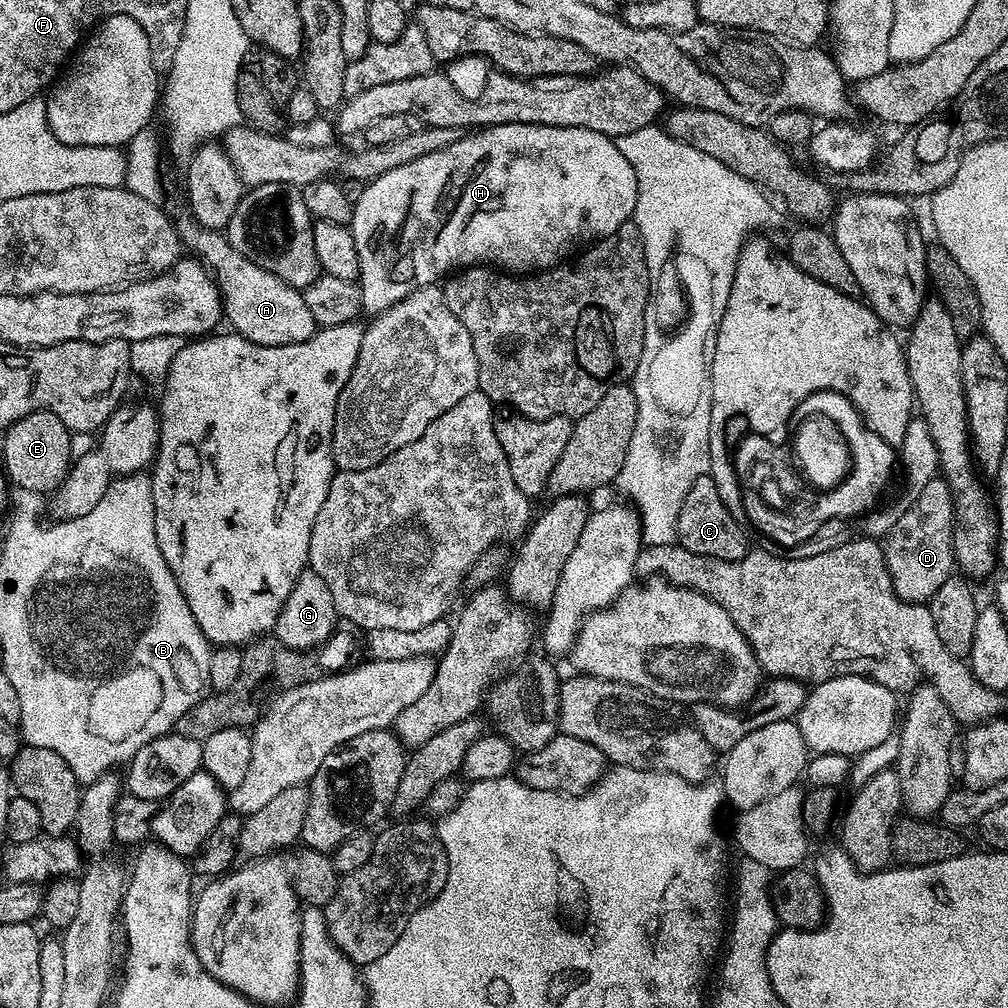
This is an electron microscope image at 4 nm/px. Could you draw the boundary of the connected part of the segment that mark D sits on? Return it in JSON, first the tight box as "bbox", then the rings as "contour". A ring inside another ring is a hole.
{"bbox":[883,478,957,604],"contour":[[[935,478],[923,487],[917,501],[905,508],[903,517],[886,537],[883,545],[892,585],[901,600],[908,600],[911,604],[931,601],[938,586],[942,586],[942,582],[953,575],[957,567],[954,554],[955,525],[956,511],[948,481]]]}

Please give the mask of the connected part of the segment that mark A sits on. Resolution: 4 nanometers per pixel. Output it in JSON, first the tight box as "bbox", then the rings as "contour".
{"bbox":[175,214,317,346],"contour":[[[190,214],[177,219],[175,226],[181,245],[187,251],[189,248],[192,251],[189,253],[211,271],[220,291],[223,319],[232,323],[231,331],[235,335],[262,346],[286,346],[306,342],[317,332],[316,319],[310,314],[310,306],[306,306],[301,289],[282,282],[282,278],[270,274],[270,270],[238,254],[238,250],[228,243],[227,235],[202,228]]]}

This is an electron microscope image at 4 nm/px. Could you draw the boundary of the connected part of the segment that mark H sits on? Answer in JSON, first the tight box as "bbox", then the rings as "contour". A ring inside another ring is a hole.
{"bbox":[350,124,639,314],"contour":[[[494,124],[491,128],[463,135],[458,142],[454,142],[446,150],[426,154],[414,162],[406,162],[406,166],[396,167],[395,170],[386,170],[386,174],[376,176],[365,183],[362,198],[358,198],[358,202],[352,206],[350,225],[354,246],[358,246],[360,263],[358,287],[361,309],[365,313],[372,312],[371,314],[385,312],[387,308],[402,302],[402,298],[406,298],[414,290],[435,285],[441,278],[447,277],[449,273],[461,266],[480,266],[487,262],[512,274],[532,274],[537,270],[563,265],[569,259],[567,256],[571,252],[579,253],[585,246],[591,246],[597,240],[604,240],[624,224],[629,223],[635,217],[639,193],[636,171],[626,158],[626,154],[622,154],[619,143],[613,137],[598,134],[594,130],[559,128],[545,124]]]}

